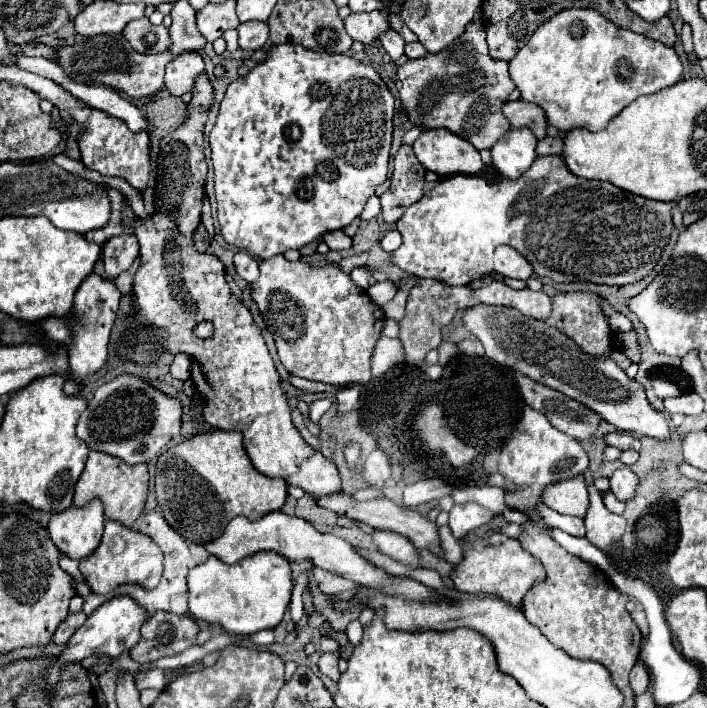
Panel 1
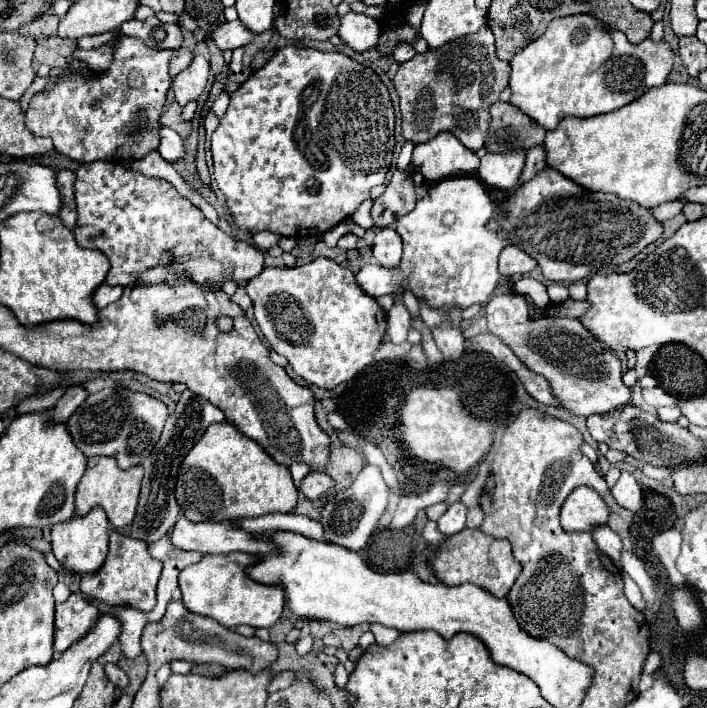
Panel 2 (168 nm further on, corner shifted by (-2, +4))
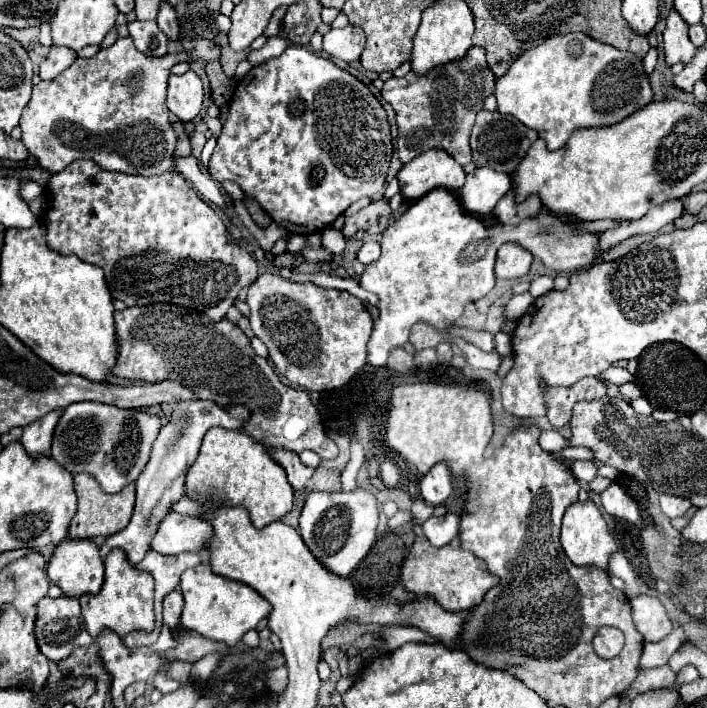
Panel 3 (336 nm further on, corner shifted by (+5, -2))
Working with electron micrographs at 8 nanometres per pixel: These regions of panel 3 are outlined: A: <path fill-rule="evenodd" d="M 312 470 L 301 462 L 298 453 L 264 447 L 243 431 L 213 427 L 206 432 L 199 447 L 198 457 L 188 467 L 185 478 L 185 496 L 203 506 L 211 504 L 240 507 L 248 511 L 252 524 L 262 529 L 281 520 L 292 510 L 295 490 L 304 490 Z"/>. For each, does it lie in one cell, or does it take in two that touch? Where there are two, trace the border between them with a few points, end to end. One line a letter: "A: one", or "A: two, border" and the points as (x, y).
A: two, border (268, 448), (267, 452), (283, 468), (287, 482), (294, 490)

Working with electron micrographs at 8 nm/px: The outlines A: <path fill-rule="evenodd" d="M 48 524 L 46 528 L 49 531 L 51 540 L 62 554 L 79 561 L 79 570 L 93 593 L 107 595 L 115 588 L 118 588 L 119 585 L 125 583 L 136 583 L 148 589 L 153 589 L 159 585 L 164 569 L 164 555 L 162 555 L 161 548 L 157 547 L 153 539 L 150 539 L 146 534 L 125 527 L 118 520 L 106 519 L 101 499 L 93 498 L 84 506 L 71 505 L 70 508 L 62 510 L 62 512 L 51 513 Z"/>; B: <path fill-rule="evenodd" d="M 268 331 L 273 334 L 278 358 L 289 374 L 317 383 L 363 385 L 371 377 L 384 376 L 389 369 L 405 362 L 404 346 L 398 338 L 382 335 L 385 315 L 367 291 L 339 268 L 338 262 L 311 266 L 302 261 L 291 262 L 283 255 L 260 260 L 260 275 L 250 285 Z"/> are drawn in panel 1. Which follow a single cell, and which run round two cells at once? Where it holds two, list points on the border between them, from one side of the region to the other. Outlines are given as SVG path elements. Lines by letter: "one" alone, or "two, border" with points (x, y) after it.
A: two, border (106, 519), (103, 524), (100, 541), (91, 553), (79, 561)
B: two, border (381, 334), (374, 344), (369, 358), (369, 370), (372, 376)

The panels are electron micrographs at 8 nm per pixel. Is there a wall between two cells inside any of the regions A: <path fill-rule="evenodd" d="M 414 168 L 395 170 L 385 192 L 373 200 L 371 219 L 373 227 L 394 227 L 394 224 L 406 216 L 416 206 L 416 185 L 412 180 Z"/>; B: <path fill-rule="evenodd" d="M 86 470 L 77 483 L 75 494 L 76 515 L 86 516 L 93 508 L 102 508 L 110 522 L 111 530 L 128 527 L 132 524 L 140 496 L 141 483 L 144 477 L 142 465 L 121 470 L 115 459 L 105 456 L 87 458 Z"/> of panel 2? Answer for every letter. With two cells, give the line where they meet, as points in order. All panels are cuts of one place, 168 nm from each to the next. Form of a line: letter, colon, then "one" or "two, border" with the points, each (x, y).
A: one
B: one

